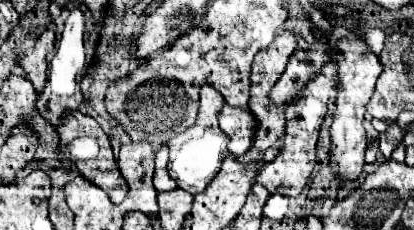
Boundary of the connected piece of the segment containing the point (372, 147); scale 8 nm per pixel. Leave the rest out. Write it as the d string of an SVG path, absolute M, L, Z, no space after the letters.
M368 122L366 126L366 132L368 132L368 148L366 148L366 162L372 164L376 162L376 156L378 156L378 132L372 128L372 124Z

